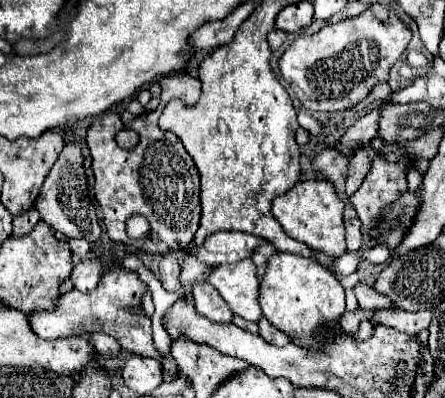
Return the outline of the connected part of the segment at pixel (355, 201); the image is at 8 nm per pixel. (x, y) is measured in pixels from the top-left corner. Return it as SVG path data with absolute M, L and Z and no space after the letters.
M376 158L376 160L372 162L372 168L370 168L368 176L364 178L362 186L350 196L350 202L352 202L352 206L356 208L358 218L362 220L362 248L374 248L374 246L376 246L376 242L372 242L372 240L368 238L368 232L370 232L370 228L374 228L374 224L376 224L376 220L380 218L382 210L384 210L388 204L392 204L392 202L400 196L402 190L408 188L408 182L406 182L406 176L404 176L404 172L406 172L408 166L412 166L408 160L402 160L402 162L396 162L396 164L394 164L394 162L386 162L384 158Z

